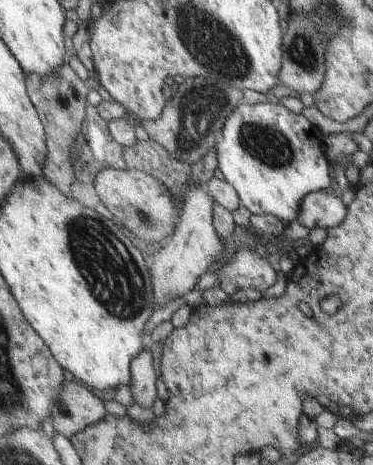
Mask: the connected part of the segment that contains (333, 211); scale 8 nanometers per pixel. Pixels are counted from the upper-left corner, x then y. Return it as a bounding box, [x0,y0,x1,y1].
[297,189,347,230]

